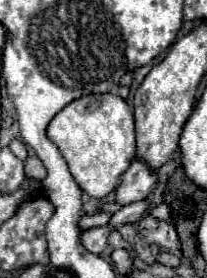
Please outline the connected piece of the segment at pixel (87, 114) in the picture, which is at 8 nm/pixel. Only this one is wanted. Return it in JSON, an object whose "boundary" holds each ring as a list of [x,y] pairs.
{"boundary":[[[88,94],[66,108],[62,108],[48,126],[48,138],[60,148],[64,160],[70,166],[72,176],[80,184],[80,188],[92,198],[106,198],[120,186],[122,174],[128,170],[130,162],[136,156],[136,132],[134,132],[134,112],[118,94]]]}

